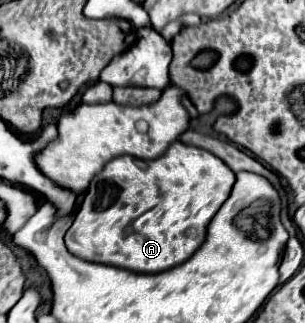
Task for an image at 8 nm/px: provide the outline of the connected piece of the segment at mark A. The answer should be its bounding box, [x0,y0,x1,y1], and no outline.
[65,142,235,272]

